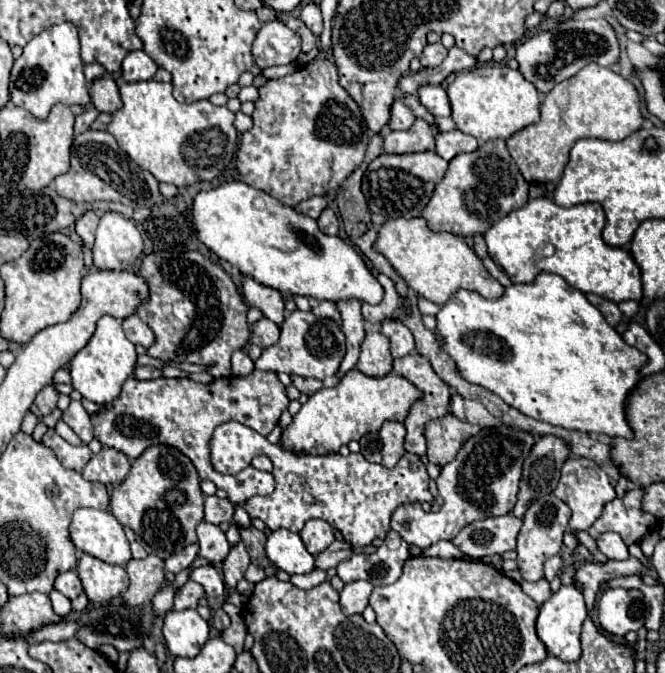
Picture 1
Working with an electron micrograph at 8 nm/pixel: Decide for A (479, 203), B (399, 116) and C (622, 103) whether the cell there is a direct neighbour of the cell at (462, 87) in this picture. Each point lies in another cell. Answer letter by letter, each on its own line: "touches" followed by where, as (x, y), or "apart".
A: touches (493, 139)
B: apart
C: touches (530, 123)

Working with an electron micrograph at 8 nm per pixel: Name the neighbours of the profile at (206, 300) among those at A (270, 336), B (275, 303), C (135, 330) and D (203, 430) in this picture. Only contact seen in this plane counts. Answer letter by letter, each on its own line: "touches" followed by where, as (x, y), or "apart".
A: touches (250, 334)
B: touches (242, 298)
C: touches (149, 327)
D: touches (223, 377)

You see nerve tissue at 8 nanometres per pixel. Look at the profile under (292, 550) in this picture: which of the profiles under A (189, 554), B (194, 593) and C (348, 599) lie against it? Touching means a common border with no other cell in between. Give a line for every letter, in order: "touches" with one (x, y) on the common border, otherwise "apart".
A: apart
B: apart
C: apart

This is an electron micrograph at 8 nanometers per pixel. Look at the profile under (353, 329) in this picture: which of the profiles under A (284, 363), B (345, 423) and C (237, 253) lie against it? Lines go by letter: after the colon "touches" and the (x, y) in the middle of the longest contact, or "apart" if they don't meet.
A: touches (345, 350)
B: touches (344, 373)
C: touches (349, 299)

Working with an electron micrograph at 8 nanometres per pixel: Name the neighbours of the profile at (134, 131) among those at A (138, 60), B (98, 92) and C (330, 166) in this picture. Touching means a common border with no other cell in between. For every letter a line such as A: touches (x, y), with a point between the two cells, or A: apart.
A: touches (136, 81)
B: touches (120, 98)
C: touches (237, 149)

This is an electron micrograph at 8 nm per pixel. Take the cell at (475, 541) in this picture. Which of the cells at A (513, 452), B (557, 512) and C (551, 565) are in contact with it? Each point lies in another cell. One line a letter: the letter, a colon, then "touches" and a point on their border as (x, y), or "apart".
A: touches (480, 519)
B: touches (517, 534)
C: apart

